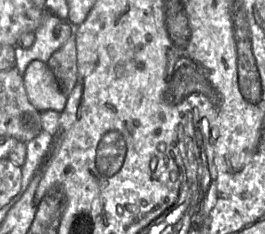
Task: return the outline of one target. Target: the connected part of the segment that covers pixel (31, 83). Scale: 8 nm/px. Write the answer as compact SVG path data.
M33 60L23 75L24 86L30 103L40 112L54 110L61 113L67 101L46 62Z

